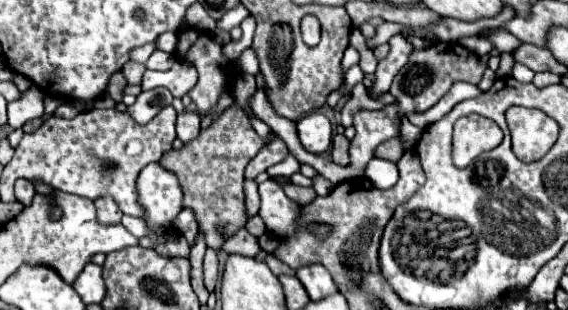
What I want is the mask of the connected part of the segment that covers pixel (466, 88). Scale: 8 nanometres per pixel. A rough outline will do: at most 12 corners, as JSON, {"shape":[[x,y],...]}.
{"shape":[[456,82],[426,113],[408,119],[426,127],[446,115],[462,99],[478,97],[480,87]]}

